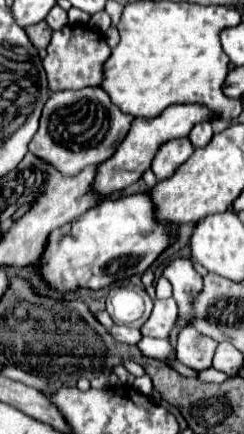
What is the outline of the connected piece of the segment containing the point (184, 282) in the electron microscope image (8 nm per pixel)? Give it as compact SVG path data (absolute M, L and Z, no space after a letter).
M178 257L174 259L166 269L164 269L164 277L172 283L174 287L174 299L178 301L180 313L182 313L182 325L178 325L178 329L174 329L174 333L170 335L170 343L174 345L174 337L178 335L178 331L182 327L188 325L188 321L192 321L192 297L202 289L202 277L196 273L192 259L186 257Z

